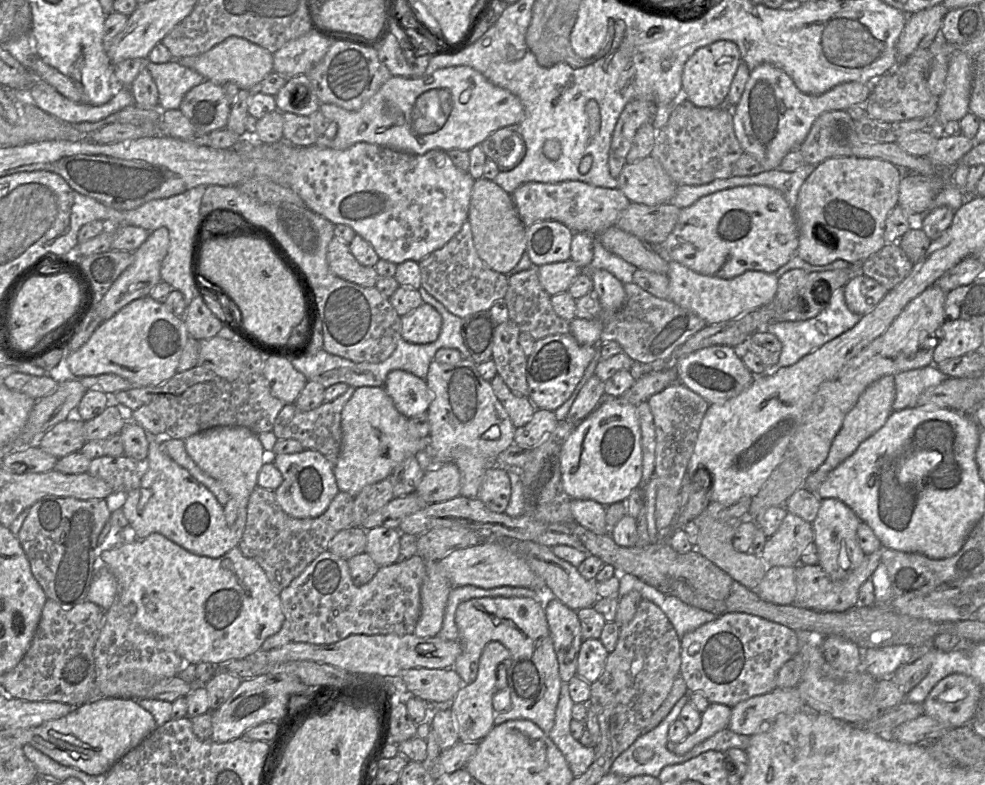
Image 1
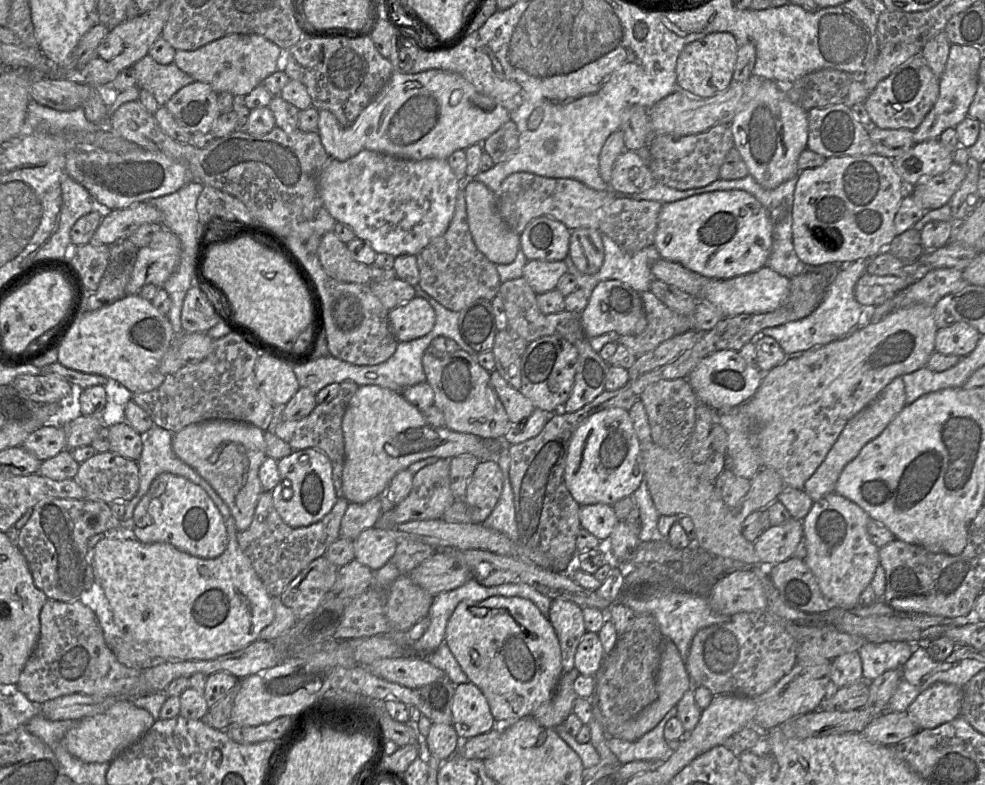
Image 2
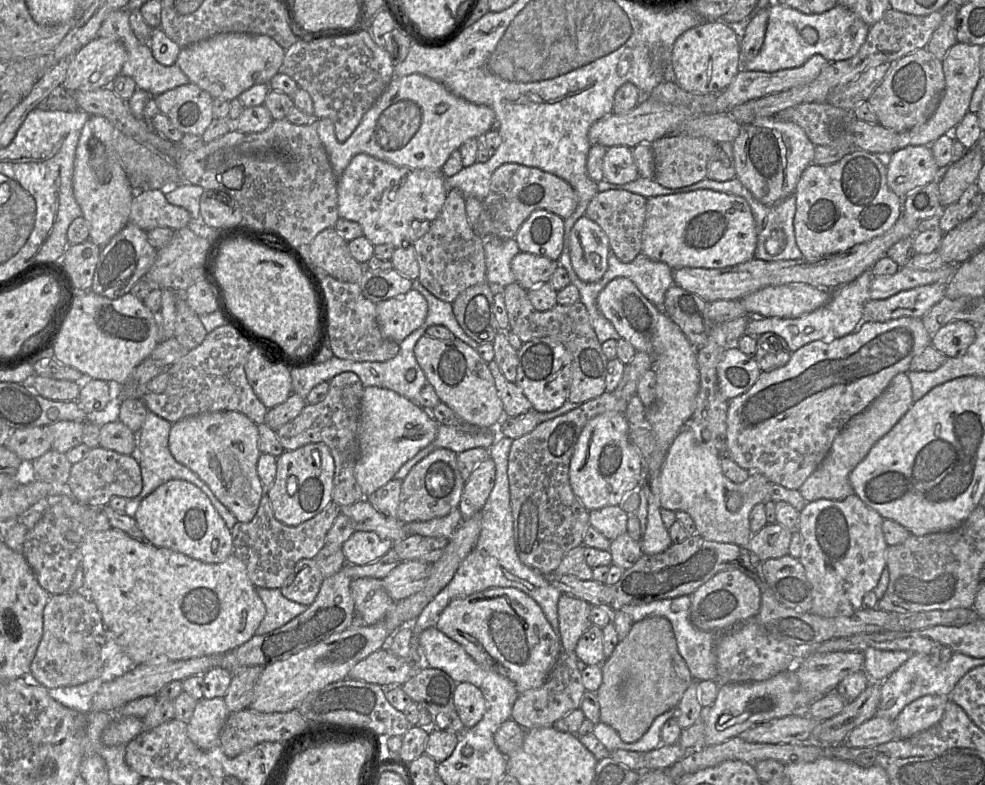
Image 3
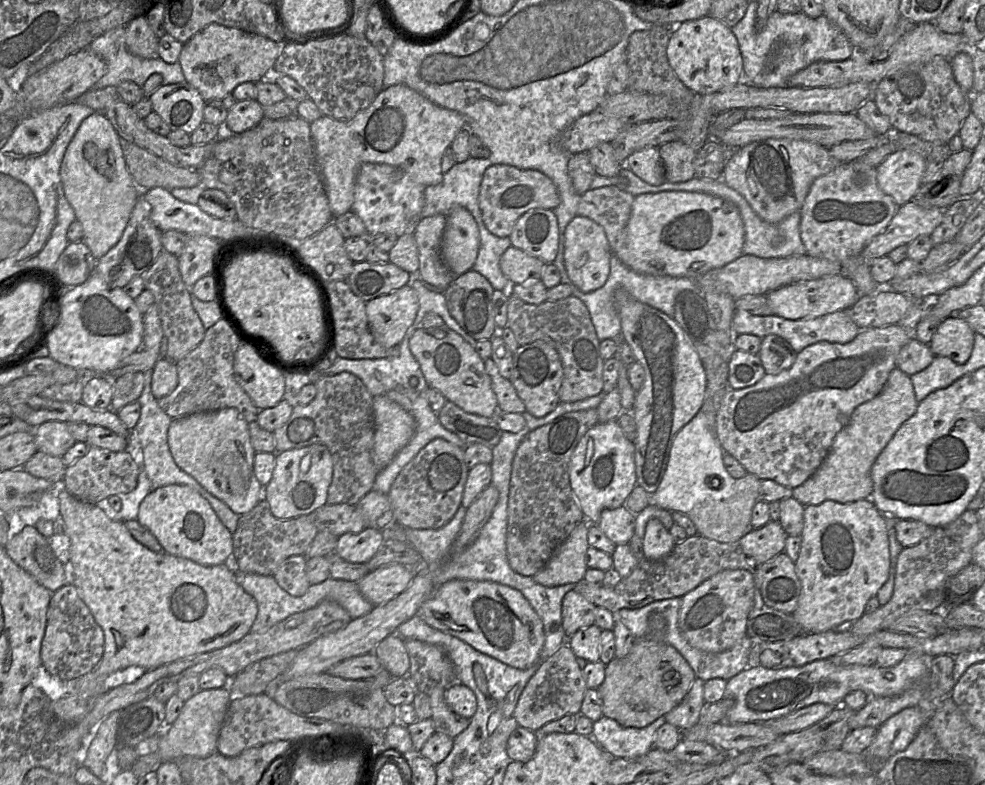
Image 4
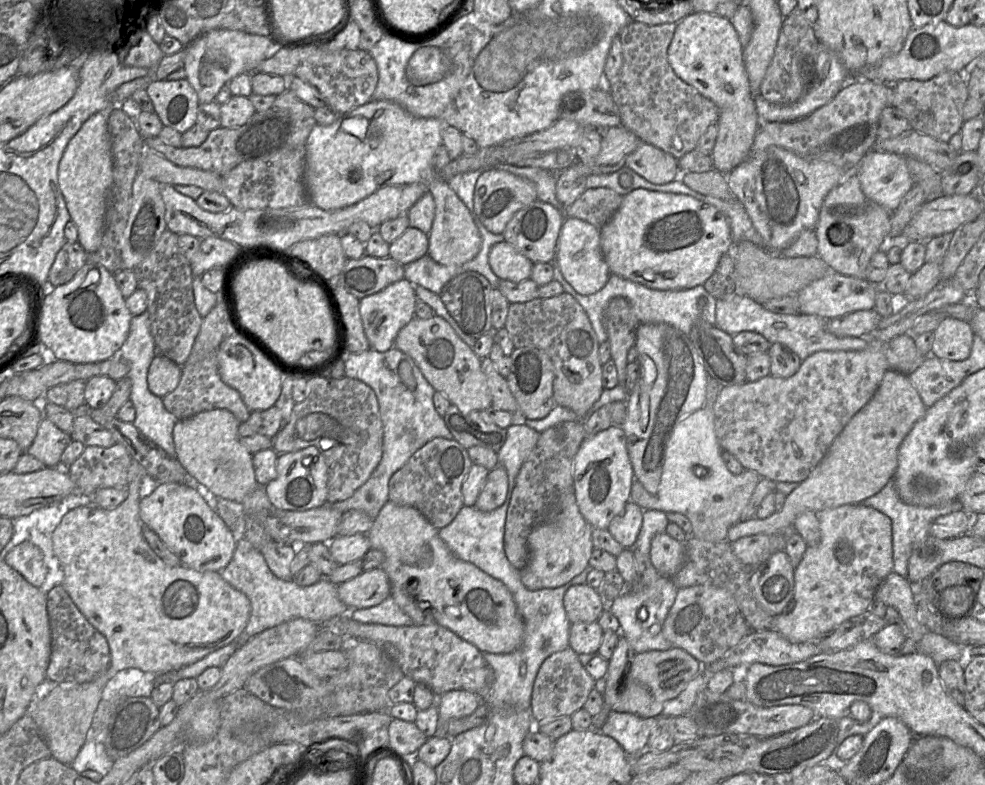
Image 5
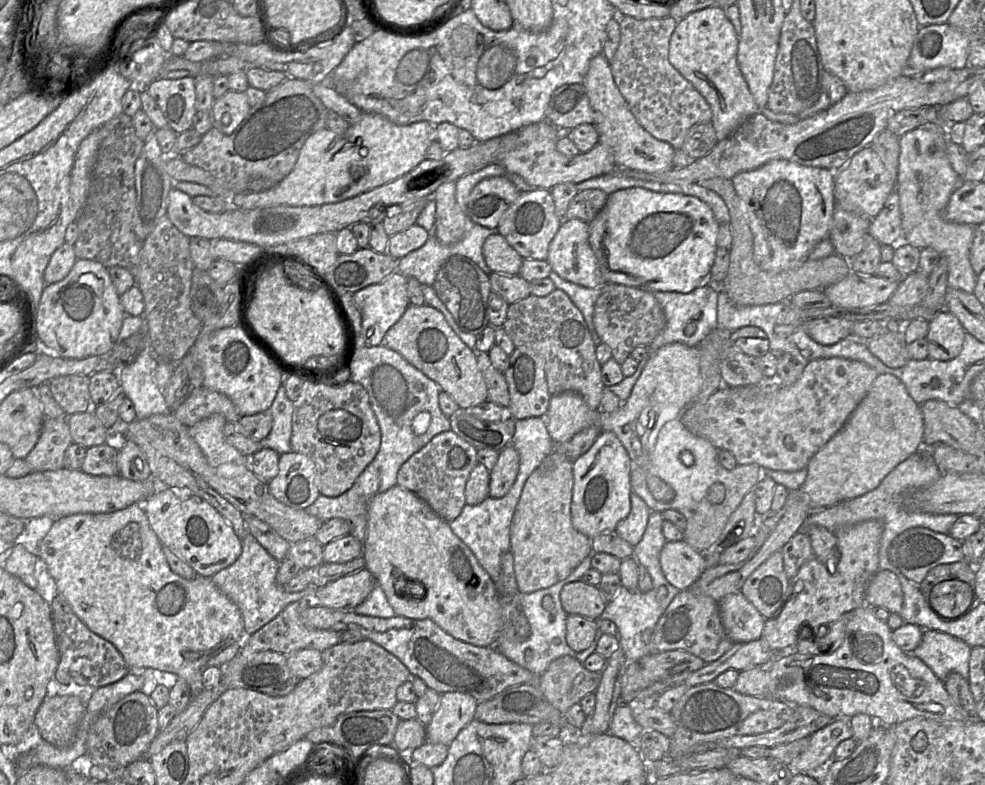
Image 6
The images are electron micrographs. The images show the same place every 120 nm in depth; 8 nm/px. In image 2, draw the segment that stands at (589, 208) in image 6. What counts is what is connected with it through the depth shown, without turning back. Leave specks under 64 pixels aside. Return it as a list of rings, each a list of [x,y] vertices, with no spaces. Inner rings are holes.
[[[617,195],[601,208],[599,232],[610,237],[623,250],[634,253],[654,244],[662,204],[658,201],[634,200]]]

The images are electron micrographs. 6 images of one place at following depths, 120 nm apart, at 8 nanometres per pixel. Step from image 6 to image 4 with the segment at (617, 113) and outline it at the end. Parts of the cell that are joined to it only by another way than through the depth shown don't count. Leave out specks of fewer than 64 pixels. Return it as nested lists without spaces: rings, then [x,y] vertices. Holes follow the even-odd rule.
[[[657,147],[635,151],[627,157],[625,166],[650,185],[657,186],[665,182],[664,167]]]

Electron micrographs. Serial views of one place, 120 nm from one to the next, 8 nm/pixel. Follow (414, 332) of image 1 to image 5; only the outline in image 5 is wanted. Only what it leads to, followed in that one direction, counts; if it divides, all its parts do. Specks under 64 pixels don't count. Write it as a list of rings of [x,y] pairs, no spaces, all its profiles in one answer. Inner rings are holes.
[[[405,278],[375,294],[360,299],[360,317],[371,349],[385,352],[394,347],[399,330],[414,317],[415,302],[415,286]]]

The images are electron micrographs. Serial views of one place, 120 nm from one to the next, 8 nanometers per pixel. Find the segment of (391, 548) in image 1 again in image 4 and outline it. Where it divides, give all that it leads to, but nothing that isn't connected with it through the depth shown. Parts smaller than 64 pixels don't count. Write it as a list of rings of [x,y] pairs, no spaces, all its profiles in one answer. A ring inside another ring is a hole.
[[[375,528],[345,533],[338,537],[335,553],[347,562],[366,564],[385,540],[384,532]]]

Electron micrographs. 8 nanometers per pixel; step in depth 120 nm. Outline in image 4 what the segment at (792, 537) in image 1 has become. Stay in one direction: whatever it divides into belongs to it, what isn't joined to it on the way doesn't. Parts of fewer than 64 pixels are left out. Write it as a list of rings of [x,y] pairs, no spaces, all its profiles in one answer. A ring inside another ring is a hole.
[[[769,521],[758,529],[750,530],[737,545],[742,553],[761,565],[784,552],[787,537],[778,521]]]

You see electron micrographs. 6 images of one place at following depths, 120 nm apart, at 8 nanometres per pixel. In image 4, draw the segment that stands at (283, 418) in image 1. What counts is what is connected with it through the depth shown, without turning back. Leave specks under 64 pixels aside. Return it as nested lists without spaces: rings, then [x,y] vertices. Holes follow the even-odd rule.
[[[341,372],[319,377],[314,385],[316,396],[306,405],[293,407],[289,419],[274,430],[275,451],[284,452],[312,444],[324,445],[333,461],[333,477],[326,504],[356,505],[372,490],[377,469],[372,461],[374,418],[372,399],[356,375]]]

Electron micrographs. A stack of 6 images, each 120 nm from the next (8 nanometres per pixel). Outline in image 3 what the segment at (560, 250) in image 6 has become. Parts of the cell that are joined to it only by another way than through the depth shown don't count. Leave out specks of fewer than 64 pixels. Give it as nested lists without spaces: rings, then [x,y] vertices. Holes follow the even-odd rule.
[[[582,216],[570,232],[569,253],[577,276],[587,283],[597,282],[608,267],[608,237],[598,224]]]

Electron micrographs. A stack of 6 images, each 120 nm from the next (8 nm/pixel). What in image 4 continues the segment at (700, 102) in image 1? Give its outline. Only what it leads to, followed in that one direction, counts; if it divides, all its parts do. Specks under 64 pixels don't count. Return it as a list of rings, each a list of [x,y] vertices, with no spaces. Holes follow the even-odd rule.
[[[710,15],[675,26],[666,54],[678,79],[700,95],[727,89],[743,79],[743,60],[736,36],[731,27]]]

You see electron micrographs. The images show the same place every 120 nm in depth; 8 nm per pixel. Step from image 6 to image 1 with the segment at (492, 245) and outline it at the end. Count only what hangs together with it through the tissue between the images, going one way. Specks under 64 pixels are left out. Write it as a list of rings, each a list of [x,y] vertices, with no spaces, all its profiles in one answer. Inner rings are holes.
[[[571,259],[537,267],[540,284],[550,296],[566,292],[581,271]]]

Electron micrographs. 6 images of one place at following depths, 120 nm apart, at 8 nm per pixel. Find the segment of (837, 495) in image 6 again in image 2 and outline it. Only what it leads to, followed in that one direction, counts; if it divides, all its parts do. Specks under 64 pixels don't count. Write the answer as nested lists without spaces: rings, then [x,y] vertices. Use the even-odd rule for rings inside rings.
[[[896,377],[875,400],[848,421],[821,465],[804,484],[803,490],[813,502],[834,493],[838,478],[845,466],[858,456],[868,442],[879,436],[905,406],[904,382],[901,377]]]

